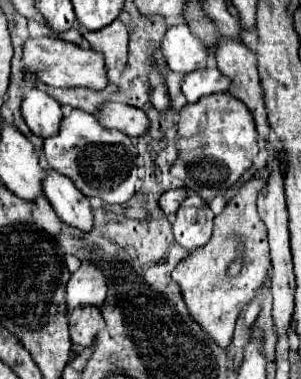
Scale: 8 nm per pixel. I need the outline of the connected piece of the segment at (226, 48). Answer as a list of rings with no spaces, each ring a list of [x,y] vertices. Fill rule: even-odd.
[[[223,38],[215,50],[215,58],[219,70],[231,80],[229,94],[239,98],[251,110],[257,124],[257,134],[259,138],[265,140],[271,128],[265,114],[265,102],[255,54],[243,42]]]

